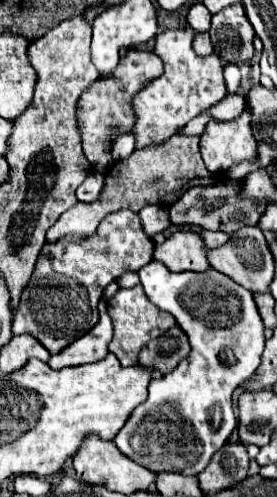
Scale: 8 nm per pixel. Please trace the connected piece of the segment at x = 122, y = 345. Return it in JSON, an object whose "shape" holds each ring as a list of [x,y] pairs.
{"shape":[[[138,284],[130,290],[118,290],[114,298],[108,300],[108,314],[112,318],[114,324],[114,338],[110,342],[110,352],[116,354],[116,358],[120,360],[122,366],[134,366],[138,364],[138,354],[142,350],[142,346],[152,340],[162,336],[170,326],[176,324],[176,318],[168,312],[158,310],[144,294],[144,288]]]}

